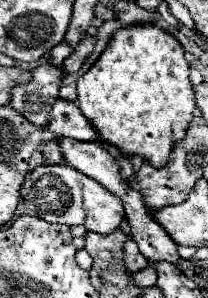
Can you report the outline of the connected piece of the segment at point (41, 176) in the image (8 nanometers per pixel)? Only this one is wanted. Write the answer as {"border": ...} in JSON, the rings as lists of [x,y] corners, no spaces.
{"border":[[[66,163],[36,167],[26,175],[20,193],[26,207],[48,223],[82,225],[92,233],[110,235],[124,221],[122,201],[116,195],[112,195],[108,189],[104,189],[98,181],[86,177],[84,173],[72,169]]]}

